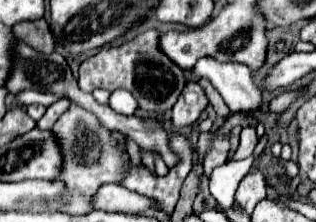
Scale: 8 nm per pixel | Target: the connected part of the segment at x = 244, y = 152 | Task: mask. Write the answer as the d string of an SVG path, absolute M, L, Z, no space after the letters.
M242 129L242 135L240 135L240 145L238 149L234 151L232 159L238 161L238 159L246 159L254 153L254 147L256 147L256 131L254 129Z

